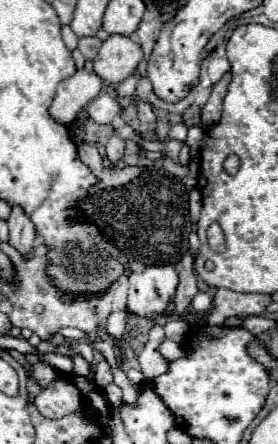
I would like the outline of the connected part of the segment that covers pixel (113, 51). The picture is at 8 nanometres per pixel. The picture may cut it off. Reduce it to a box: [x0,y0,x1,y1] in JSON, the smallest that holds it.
[93,34,143,84]

